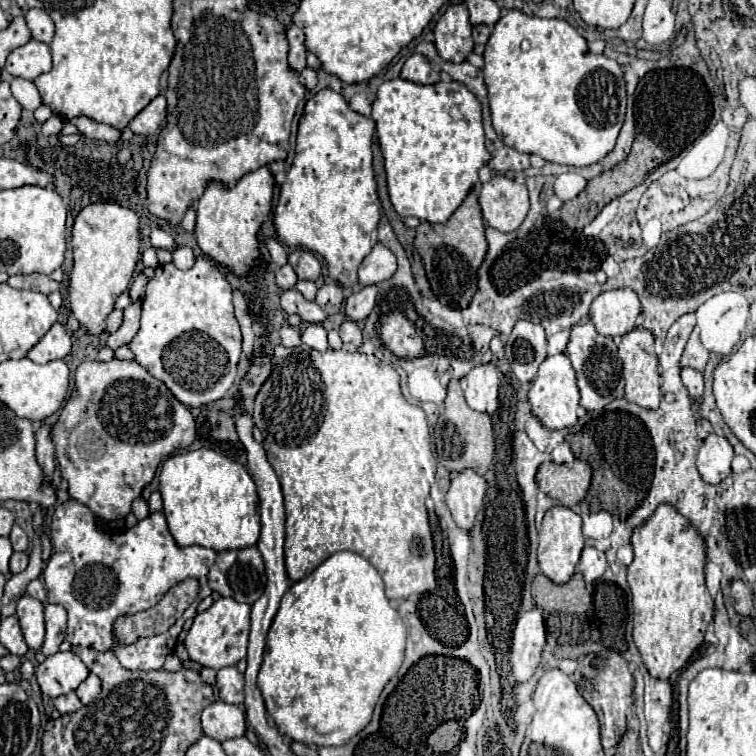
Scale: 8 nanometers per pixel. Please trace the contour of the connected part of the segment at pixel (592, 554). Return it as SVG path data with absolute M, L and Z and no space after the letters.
M586 545L582 551L582 557L580 557L580 563L578 563L578 571L584 575L586 583L600 579L602 573L606 571L606 567L608 567L608 563L606 563L604 553Z

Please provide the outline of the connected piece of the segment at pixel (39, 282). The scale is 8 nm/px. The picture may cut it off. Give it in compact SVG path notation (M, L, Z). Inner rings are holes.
M30 273L30 275L14 275L8 279L8 285L14 289L32 289L32 291L40 291L44 295L50 295L52 291L58 291L60 285L56 281L52 281L46 275L40 273Z

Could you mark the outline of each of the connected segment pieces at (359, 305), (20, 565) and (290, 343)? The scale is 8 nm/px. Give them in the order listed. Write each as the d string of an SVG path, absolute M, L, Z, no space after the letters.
M368 285L368 287L356 289L344 303L346 315L352 321L364 321L372 313L372 309L376 305L376 295L378 295L378 287L376 285Z
M14 553L10 557L10 573L18 575L28 567L28 555L26 553Z
M284 325L280 329L280 339L282 339L282 345L284 347L300 347L302 345L300 333L294 327L290 327L290 325Z

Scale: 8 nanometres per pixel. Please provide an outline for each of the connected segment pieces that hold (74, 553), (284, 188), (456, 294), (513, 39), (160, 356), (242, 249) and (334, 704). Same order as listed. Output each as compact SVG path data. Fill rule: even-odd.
M72 499L54 507L50 535L54 551L44 569L44 589L50 603L58 603L68 611L66 639L72 645L92 647L96 651L114 651L120 665L130 671L162 669L168 653L174 651L178 633L183 630L185 621L194 618L198 603L212 593L206 583L206 575L214 565L216 551L198 545L180 547L172 539L162 511L150 513L124 533L108 535L96 527L92 511ZM186 577L196 577L200 581L200 593L182 617L170 627L170 631L150 639L138 639L130 645L120 645L116 641L114 623L118 617L136 615L154 607L170 587Z
M330 89L318 91L304 107L304 119L298 125L296 157L286 173L286 181L280 185L278 205L274 209L274 229L280 243L320 255L326 261L328 277L348 289L358 285L358 267L372 249L372 235L382 211L372 167L372 135L372 119L354 113L342 95Z
M472 191L446 223L442 225L420 223L416 229L414 247L422 257L428 283L432 287L432 293L438 297L438 301L454 309L466 309L466 305L470 305L474 293L478 291L476 273L488 249L488 243L484 237L484 221L482 221L476 193Z
M512 9L508 11L496 25L494 31L486 43L486 51L484 51L484 81L488 87L488 99L490 99L490 113L492 113L492 123L494 129L498 133L498 137L504 141L504 145L518 149L520 153L538 153L542 155L546 161L558 163L558 165L572 165L572 167L588 167L594 165L598 161L602 161L616 145L618 133L624 125L624 113L626 113L626 83L624 83L624 75L620 65L614 59L608 59L606 55L594 55L588 51L586 47L586 39L574 29L570 27L564 19L540 19L540 17L528 17L526 13Z
M200 255L194 267L182 271L172 263L160 265L146 285L140 331L130 341L136 361L156 379L162 379L186 407L210 405L230 393L240 349L240 325L234 317L232 287L218 265Z
M266 165L240 177L234 187L228 187L220 181L210 181L196 207L194 233L202 253L210 255L220 265L230 267L236 275L246 275L250 265L260 255L256 233L272 211L272 191L274 177Z
M340 551L330 555L322 565L318 565L308 577L300 579L298 583L294 583L282 597L280 609L272 621L272 627L268 631L266 637L266 651L264 651L264 663L260 667L258 673L258 687L262 691L262 697L266 701L266 709L268 715L276 721L276 727L280 733L288 735L294 741L300 741L304 745L346 745L346 741L350 741L350 737L358 735L372 717L374 705L378 703L378 697L386 685L386 681L390 681L390 677L394 677L402 665L402 657L404 657L404 643L406 643L406 625L400 617L400 613L396 609L392 609L390 601L384 595L384 581L380 577L380 573L372 567L372 563L368 559L364 559L358 553L352 551Z

